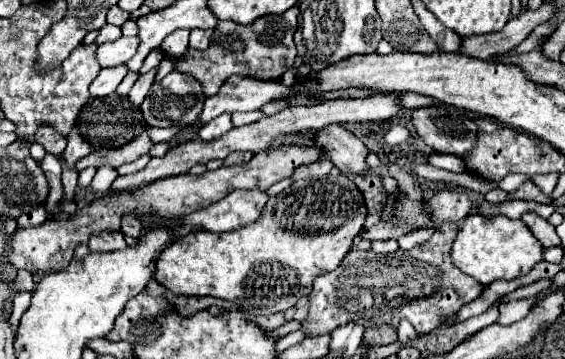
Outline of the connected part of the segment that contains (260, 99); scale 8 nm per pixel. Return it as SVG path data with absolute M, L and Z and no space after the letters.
M233 75L229 77L217 95L207 97L203 111L197 119L197 123L183 127L177 135L185 137L189 135L195 139L203 125L207 125L211 119L215 119L221 113L235 113L235 111L255 111L261 109L265 103L289 95L289 87L285 87L281 81L261 81L255 77L243 77Z

